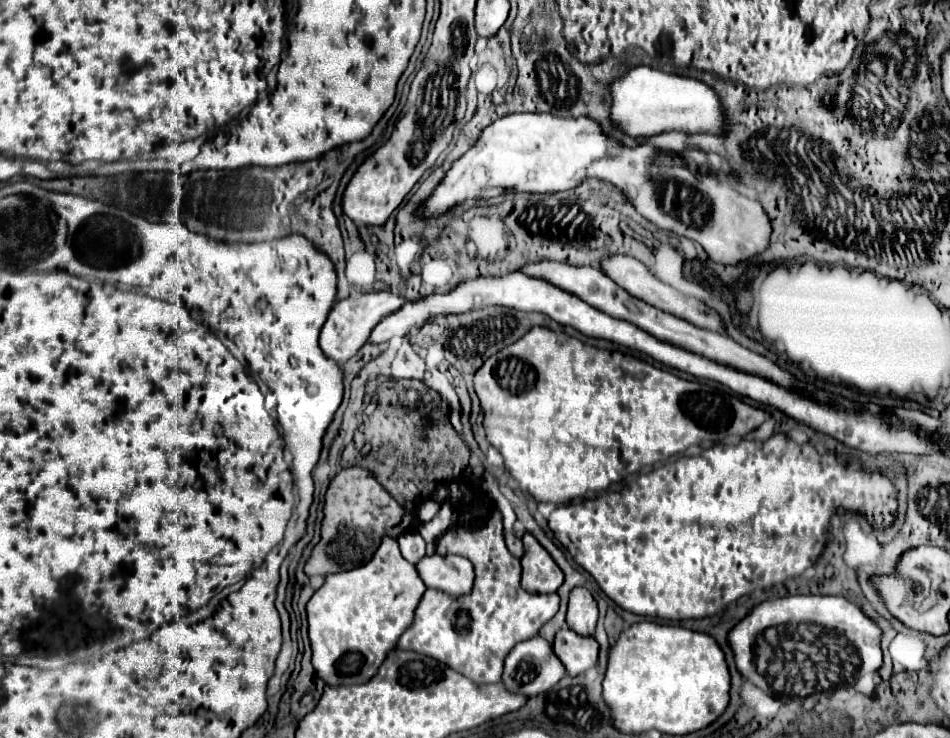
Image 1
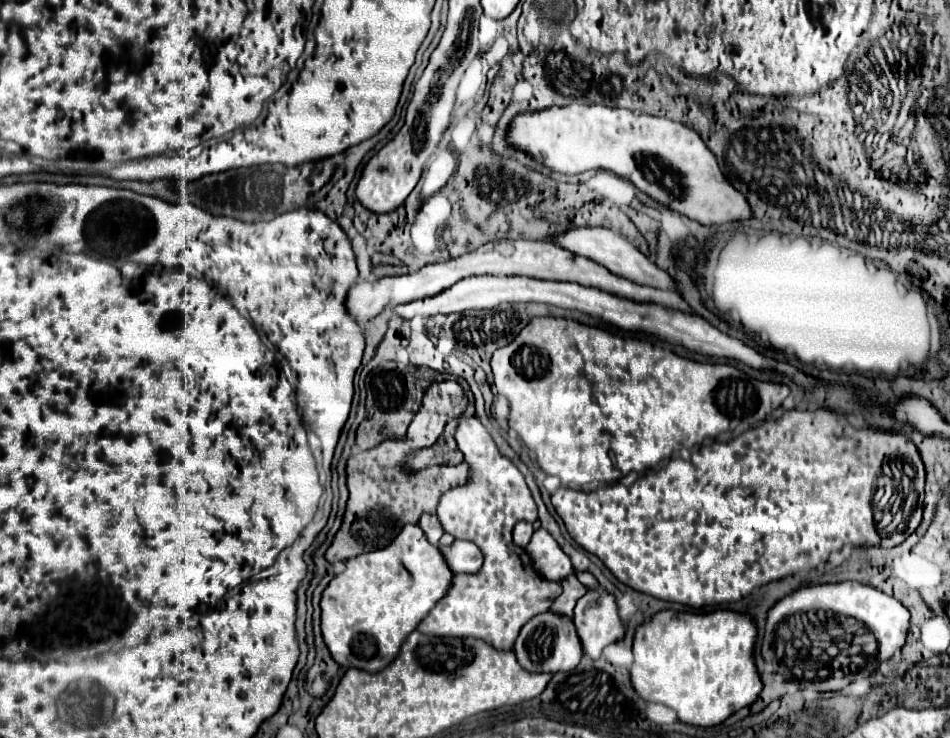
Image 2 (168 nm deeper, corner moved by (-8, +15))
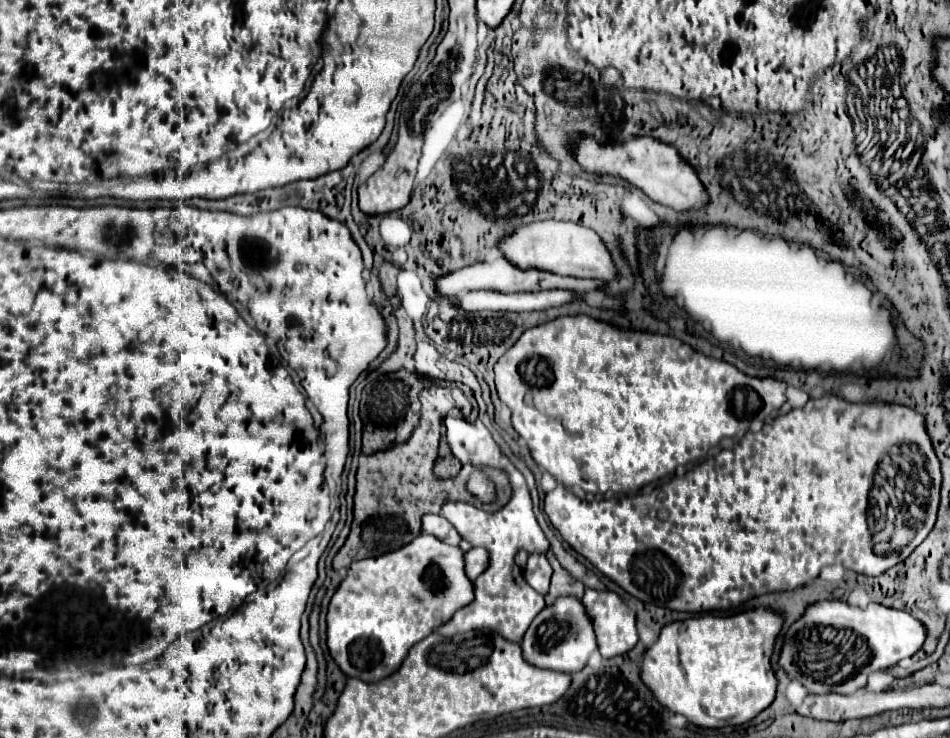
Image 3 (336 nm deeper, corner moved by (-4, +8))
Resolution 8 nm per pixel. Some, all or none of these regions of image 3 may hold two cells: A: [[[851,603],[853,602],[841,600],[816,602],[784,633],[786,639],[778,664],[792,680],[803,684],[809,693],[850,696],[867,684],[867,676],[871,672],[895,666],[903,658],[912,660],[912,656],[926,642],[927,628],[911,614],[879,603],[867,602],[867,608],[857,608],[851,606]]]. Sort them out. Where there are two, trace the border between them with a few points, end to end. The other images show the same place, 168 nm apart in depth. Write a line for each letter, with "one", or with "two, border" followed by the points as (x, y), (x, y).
A: one

